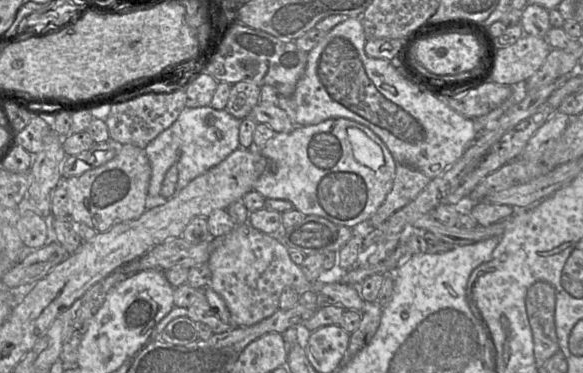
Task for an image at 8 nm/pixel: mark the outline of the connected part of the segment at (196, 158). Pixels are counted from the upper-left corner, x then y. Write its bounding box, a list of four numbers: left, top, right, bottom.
[144,105,241,206]

